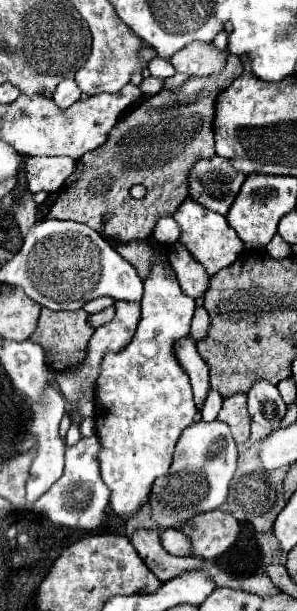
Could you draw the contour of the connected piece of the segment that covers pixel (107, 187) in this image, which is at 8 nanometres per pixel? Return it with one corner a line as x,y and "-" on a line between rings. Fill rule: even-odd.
227,54
227,64
211,76
193,76
185,84
161,90
143,100
127,116
123,116
109,140
77,160
75,172
65,180
57,202
49,216
57,220
73,220
87,224
107,240
143,240
161,216
171,216
175,208
189,196
189,170
205,158
215,156
213,120
217,96
243,74
243,62
235,54
-
133,184
145,184
147,194
135,200
129,190

